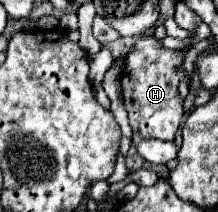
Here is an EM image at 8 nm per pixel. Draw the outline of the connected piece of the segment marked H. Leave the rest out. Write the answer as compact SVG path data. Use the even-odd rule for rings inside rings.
M153 36L137 40L135 50L127 56L121 74L123 102L133 130L143 138L173 140L183 118L183 102L189 94L189 74L183 70L183 56L177 50L161 48Z

